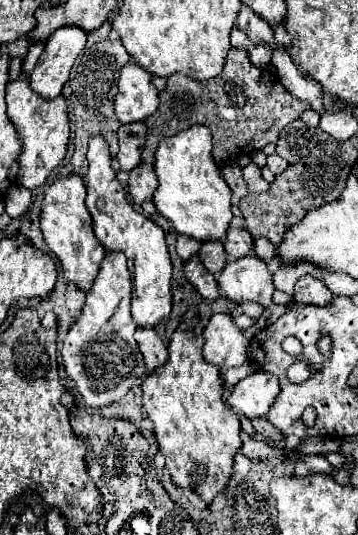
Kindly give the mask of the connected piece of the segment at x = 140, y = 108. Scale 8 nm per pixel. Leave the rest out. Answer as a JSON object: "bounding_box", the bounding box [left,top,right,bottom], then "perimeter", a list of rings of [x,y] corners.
{"bounding_box":[115,61,159,123],"perimeter":[[[129,61],[121,69],[119,93],[115,97],[115,115],[121,123],[143,121],[159,107],[159,91],[151,83],[151,73]]]}

